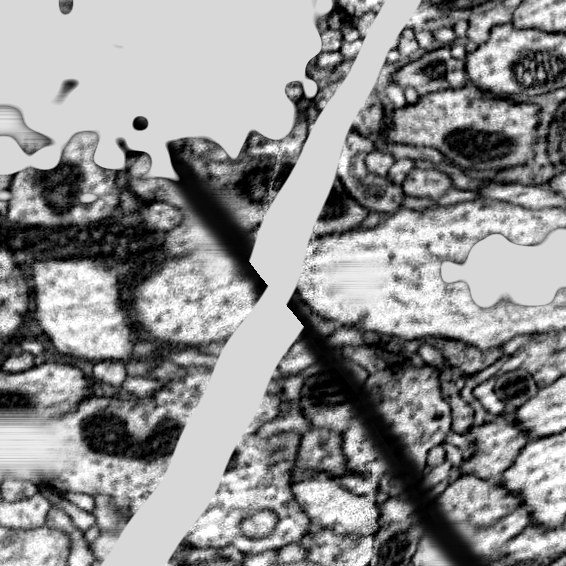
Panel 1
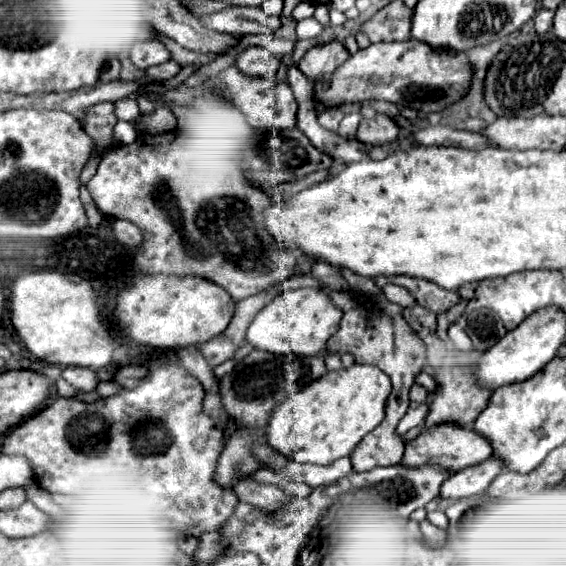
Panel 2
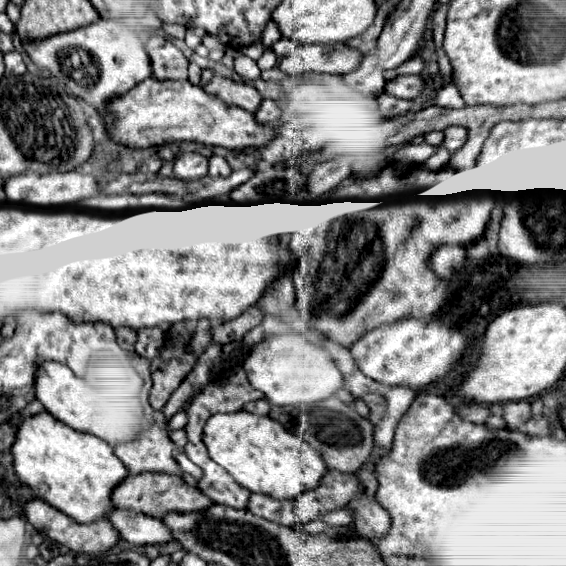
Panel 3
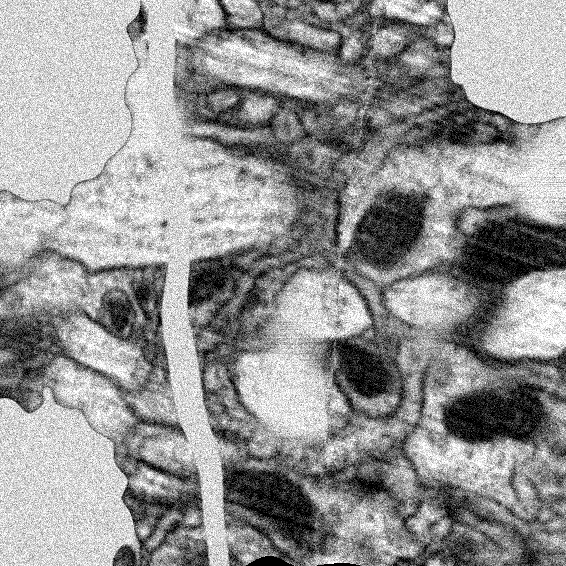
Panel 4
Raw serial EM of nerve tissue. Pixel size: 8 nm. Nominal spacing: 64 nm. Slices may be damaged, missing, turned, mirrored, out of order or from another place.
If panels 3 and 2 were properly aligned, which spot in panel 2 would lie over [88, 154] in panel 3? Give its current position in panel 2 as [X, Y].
[476, 105]

